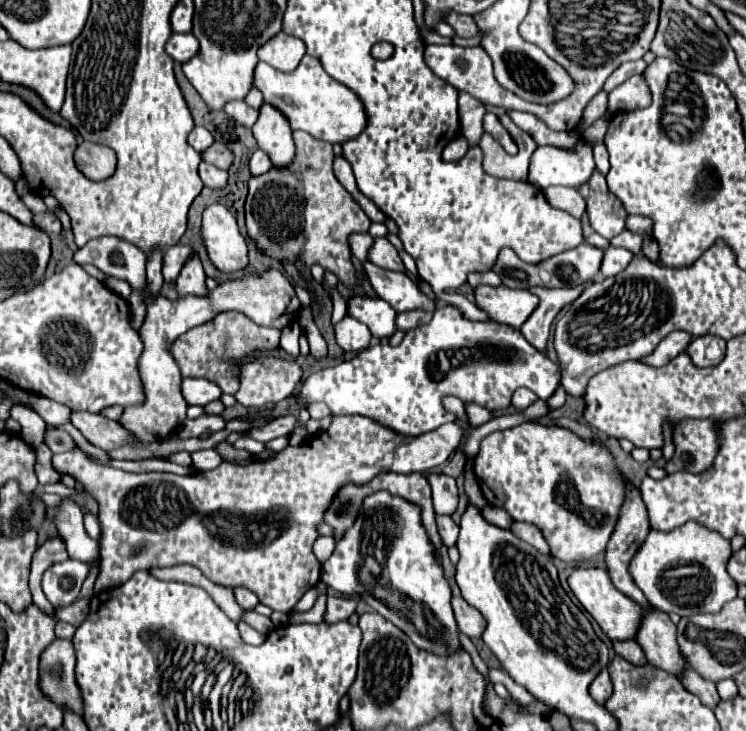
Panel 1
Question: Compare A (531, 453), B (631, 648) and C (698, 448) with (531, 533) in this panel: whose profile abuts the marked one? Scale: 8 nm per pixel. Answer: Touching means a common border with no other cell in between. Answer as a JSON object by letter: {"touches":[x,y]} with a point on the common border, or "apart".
{"A":{"touches":[539,532]},"B":"apart","C":"apart"}

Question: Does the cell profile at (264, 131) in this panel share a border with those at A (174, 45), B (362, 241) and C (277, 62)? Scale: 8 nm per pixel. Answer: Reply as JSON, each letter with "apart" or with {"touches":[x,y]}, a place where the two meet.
{"A":"apart","B":"apart","C":"apart"}

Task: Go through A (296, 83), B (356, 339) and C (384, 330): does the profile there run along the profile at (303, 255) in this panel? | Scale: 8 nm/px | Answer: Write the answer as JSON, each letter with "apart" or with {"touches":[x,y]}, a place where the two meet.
{"A":{"touches":[313,137]},"B":"apart","C":{"touches":[368,296]}}

